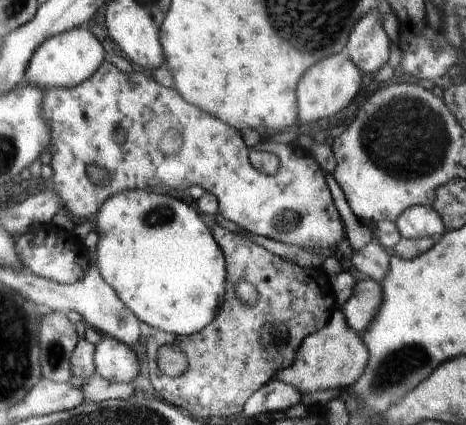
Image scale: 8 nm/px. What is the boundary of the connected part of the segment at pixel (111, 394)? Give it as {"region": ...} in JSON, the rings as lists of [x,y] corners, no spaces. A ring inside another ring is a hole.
{"region":[[[96,372],[79,389],[86,402],[96,403],[103,402],[104,400],[127,400],[136,394],[136,392],[133,392],[134,387],[131,383],[111,382]]]}

